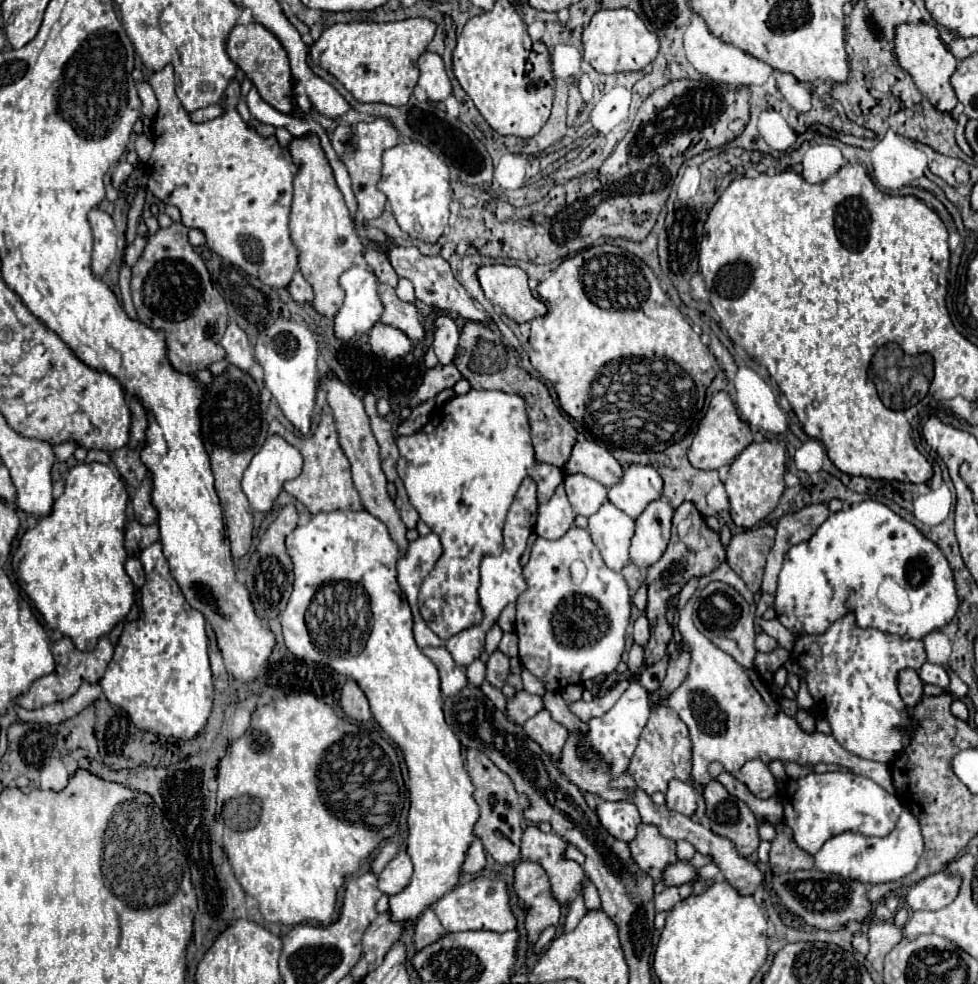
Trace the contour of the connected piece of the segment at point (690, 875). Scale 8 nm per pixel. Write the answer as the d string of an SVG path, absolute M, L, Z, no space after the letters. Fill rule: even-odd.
M675 861L669 863L663 871L663 883L665 887L679 887L689 881L697 879L697 867L693 867L689 861Z

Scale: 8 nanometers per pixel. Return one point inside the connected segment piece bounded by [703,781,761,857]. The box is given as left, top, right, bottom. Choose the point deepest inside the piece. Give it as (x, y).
(731, 818)

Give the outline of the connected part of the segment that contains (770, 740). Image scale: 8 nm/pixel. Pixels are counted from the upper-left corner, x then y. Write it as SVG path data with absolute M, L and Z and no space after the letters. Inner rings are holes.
M726 561L721 564L721 567L717 567L713 573L708 574L707 577L701 577L699 589L678 612L677 627L681 635L683 635L683 643L691 651L689 675L683 681L683 685L679 689L675 689L673 695L667 697L667 699L659 699L655 693L651 693L651 707L667 705L667 707L675 709L679 713L681 721L689 729L689 739L693 743L693 771L691 771L691 777L697 783L705 785L709 781L707 767L713 761L719 761L725 767L725 771L729 771L729 773L737 773L739 767L743 767L743 763L747 759L761 759L761 761L767 761L767 765L771 761L775 761L775 759L777 761L795 761L799 765L835 763L835 765L847 767L855 775L865 775L865 777L873 779L877 785L885 787L885 791L895 795L889 765L877 763L877 761L867 761L867 759L861 759L861 757L845 751L833 739L833 735L825 735L825 733L809 735L809 733L805 733L797 725L795 719L787 717L779 709L779 705L773 700L765 685L766 683L761 677L759 677L759 691L757 691L757 675L759 673L755 669L741 667L731 655L717 649L715 643L711 643L705 635L701 635L697 631L693 621L695 600L698 599L701 589L707 587L711 581L723 581L723 583L731 585L735 591L739 591L748 603L754 602L754 594L745 587L741 577L729 567Z

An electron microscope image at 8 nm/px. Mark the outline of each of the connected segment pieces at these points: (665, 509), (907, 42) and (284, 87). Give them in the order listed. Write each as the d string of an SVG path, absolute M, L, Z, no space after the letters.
M665 497L647 505L637 517L637 531L631 541L631 561L639 569L647 569L661 559L671 539L673 507Z
M929 23L899 25L895 33L895 53L897 53L899 65L913 77L917 89L929 99L929 103L943 113L951 113L957 105L957 97L951 87L951 75L957 69L957 61L949 51L949 47L943 43L935 25L929 25Z
M259 23L249 25L235 25L227 37L227 55L229 59L245 71L245 75L253 81L259 95L273 105L275 109L289 113L291 111L291 95L293 95L293 81L291 81L291 67L285 49L281 47L279 39Z

